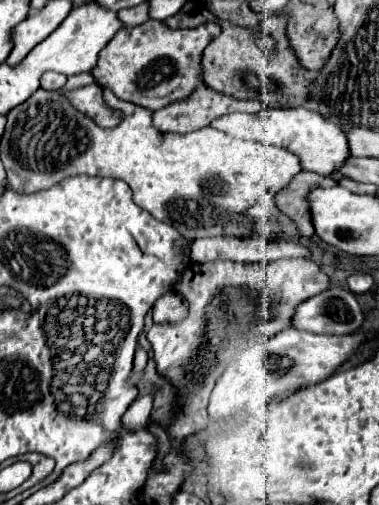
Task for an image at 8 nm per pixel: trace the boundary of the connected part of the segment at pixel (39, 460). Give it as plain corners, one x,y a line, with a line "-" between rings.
24,454
24,456
16,458
16,460
26,460
26,462
30,462
34,466
32,476
28,478
28,480
32,480
32,486
36,482
40,482
42,478
46,478
54,470
54,460
50,456
44,456
44,454

